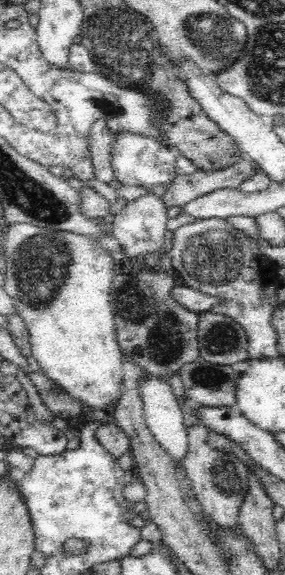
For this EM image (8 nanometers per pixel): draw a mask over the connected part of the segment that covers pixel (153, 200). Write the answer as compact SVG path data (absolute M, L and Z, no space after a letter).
M143 193L139 199L129 201L123 209L114 215L111 221L111 230L115 239L115 245L121 247L131 262L138 261L141 264L142 257L147 254L160 252L167 230L166 196L155 195L155 193Z

